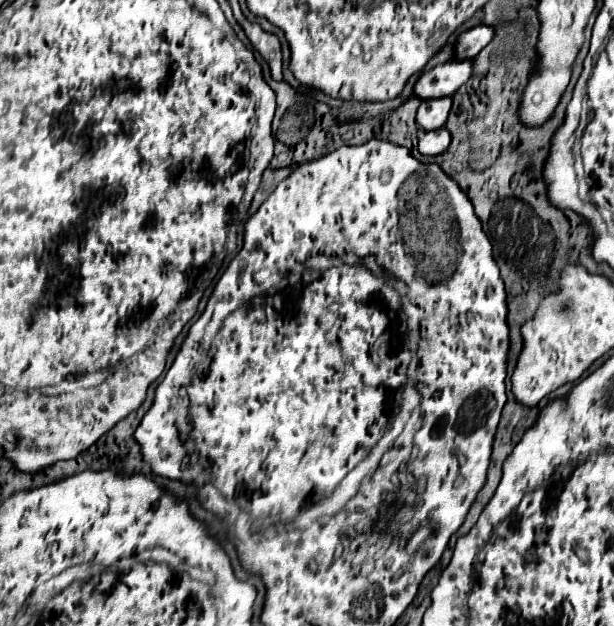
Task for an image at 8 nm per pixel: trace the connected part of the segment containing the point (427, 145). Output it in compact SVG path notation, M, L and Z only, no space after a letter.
M440 127L440 129L436 129L436 131L428 131L428 133L424 133L424 135L420 137L418 151L420 151L422 155L434 157L434 155L444 153L444 151L448 149L448 145L450 145L450 133L448 133L446 127Z

